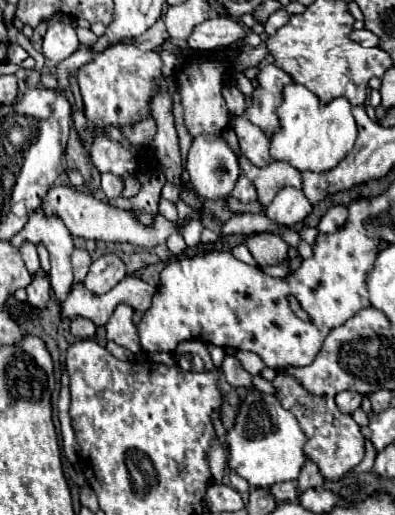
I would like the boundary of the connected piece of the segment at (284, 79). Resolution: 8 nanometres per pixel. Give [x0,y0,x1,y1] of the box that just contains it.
[245,63,291,137]

